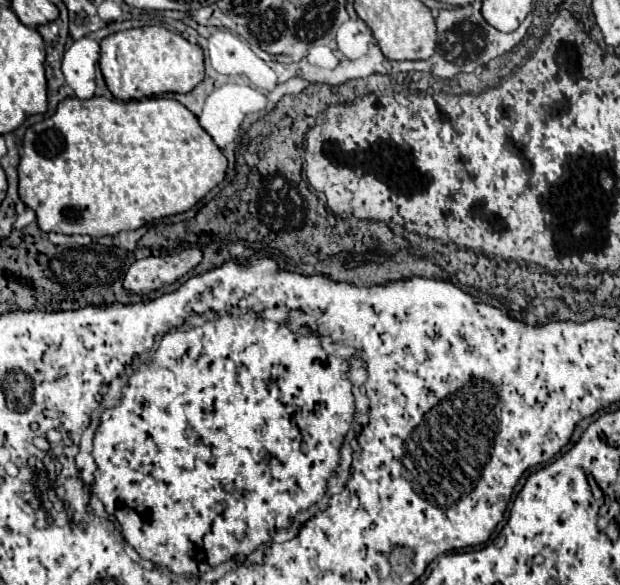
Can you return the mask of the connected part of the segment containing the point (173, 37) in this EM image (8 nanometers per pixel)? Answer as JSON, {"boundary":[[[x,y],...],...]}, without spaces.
{"boundary":[[[140,27],[108,35],[100,41],[100,71],[106,87],[120,101],[154,97],[162,93],[188,93],[204,77],[200,45],[186,41],[166,27]]]}

